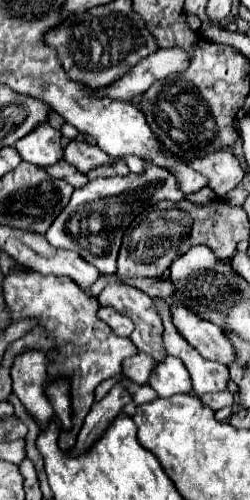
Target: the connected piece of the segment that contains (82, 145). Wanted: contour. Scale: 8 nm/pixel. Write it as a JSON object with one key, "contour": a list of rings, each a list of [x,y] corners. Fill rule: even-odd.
{"contour":[[[73,139],[67,143],[67,147],[63,149],[63,159],[69,165],[73,165],[77,171],[83,171],[83,173],[87,173],[89,169],[101,167],[101,165],[115,163],[115,157],[111,157],[105,151],[101,151],[99,147],[93,147],[87,141],[79,141],[79,139]]]}

